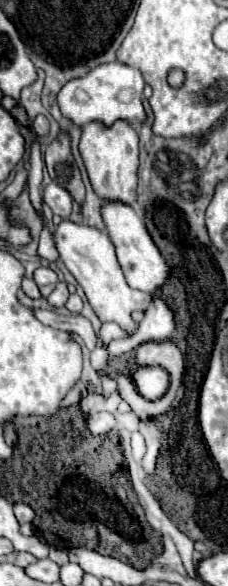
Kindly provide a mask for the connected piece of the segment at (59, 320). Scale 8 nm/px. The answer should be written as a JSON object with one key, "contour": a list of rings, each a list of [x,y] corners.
{"contour":[[[33,309],[33,315],[45,325],[77,333],[83,339],[83,343],[87,345],[89,351],[95,349],[97,337],[95,337],[93,329],[91,329],[91,323],[85,317],[81,317],[81,315],[57,315],[53,311],[43,311],[43,309]]]}

